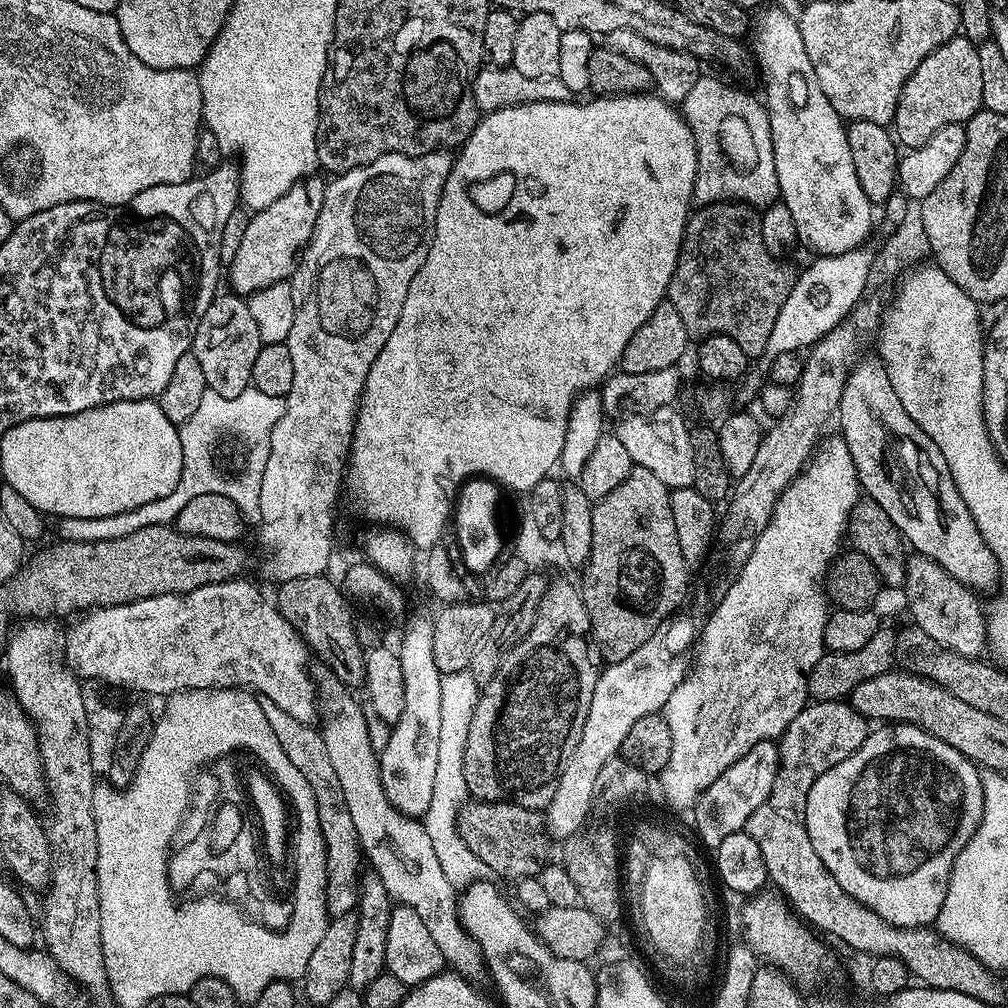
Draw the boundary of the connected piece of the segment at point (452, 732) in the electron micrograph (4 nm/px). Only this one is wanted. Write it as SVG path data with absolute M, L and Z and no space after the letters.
M455 672L441 676L442 706L441 729L438 730L438 770L434 774L434 798L427 811L424 812L422 823L426 834L430 834L430 842L434 846L434 854L442 866L442 874L450 881L450 886L457 890L471 887L480 881L491 881L494 874L470 846L460 837L460 827L456 820L460 809L469 797L464 773L466 758L466 734L470 734L470 718L474 718L474 710L480 701L482 686L473 678L471 672Z

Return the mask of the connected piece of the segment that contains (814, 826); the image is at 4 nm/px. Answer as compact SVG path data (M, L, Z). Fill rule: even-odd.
M893 724L877 728L880 728L877 732L876 729L869 731L862 746L858 746L858 750L854 750L854 754L850 754L850 758L838 762L838 766L834 766L830 770L826 770L826 774L819 776L810 786L810 794L806 798L806 830L810 834L810 842L814 842L814 850L818 850L818 858L822 858L822 866L826 866L826 870L830 870L830 874L834 874L834 882L838 882L838 886L842 886L842 890L846 890L846 894L850 894L850 898L854 898L862 906L870 909L878 918L882 918L896 928L927 928L935 925L938 914L942 910L942 902L946 898L948 889L948 879L958 854L962 854L966 842L970 842L970 838L976 833L982 822L984 813L982 782L980 781L982 772L972 761L967 760L962 754L958 754L958 750L954 750L954 746L946 746L946 742L942 742L914 726Z

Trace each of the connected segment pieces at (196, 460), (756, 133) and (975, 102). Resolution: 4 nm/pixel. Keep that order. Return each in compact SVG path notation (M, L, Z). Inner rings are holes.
M249 387L234 398L226 398L217 392L202 394L202 402L198 410L186 423L179 425L182 442L182 478L178 478L178 486L166 494L166 498L158 498L154 502L146 502L146 506L138 506L129 512L114 514L106 518L66 518L59 517L55 521L57 537L60 540L74 542L106 542L126 538L126 534L134 534L134 530L146 530L146 526L159 524L171 525L190 502L190 498L198 498L198 494L222 494L222 498L230 498L234 506L245 518L245 521L256 522L260 518L262 507L262 474L266 471L266 458L270 458L270 434L274 434L274 426L284 413L285 397L262 394L262 390Z
M701 74L690 94L686 94L682 115L696 139L698 166L692 199L697 205L738 200L763 210L777 203L780 187L778 170L774 170L768 109L757 97L756 100L708 74Z
M963 34L951 36L945 44L938 46L924 61L910 74L910 78L904 83L904 89L900 91L896 118L894 121L894 136L905 149L921 148L942 126L951 124L968 123L968 119L982 107L982 69L979 50Z

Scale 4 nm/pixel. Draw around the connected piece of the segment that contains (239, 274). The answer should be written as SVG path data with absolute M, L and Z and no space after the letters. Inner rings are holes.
M309 174L286 190L278 202L270 202L270 206L261 212L251 213L238 254L234 254L232 263L226 268L226 280L232 283L231 291L235 295L247 298L258 290L266 290L266 286L274 286L291 277L301 251L308 247L314 234L318 214L324 205L325 187L323 175Z

